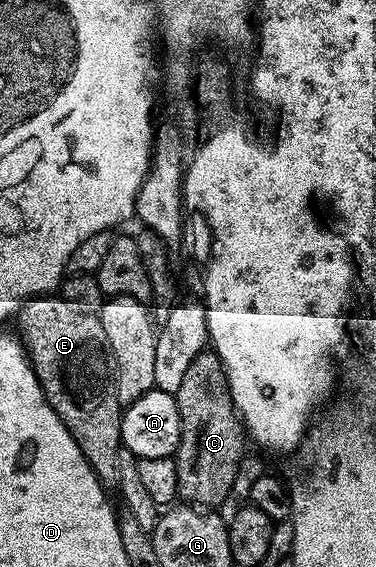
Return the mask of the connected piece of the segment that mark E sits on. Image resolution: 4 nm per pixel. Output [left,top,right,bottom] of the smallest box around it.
[16,295,123,491]

